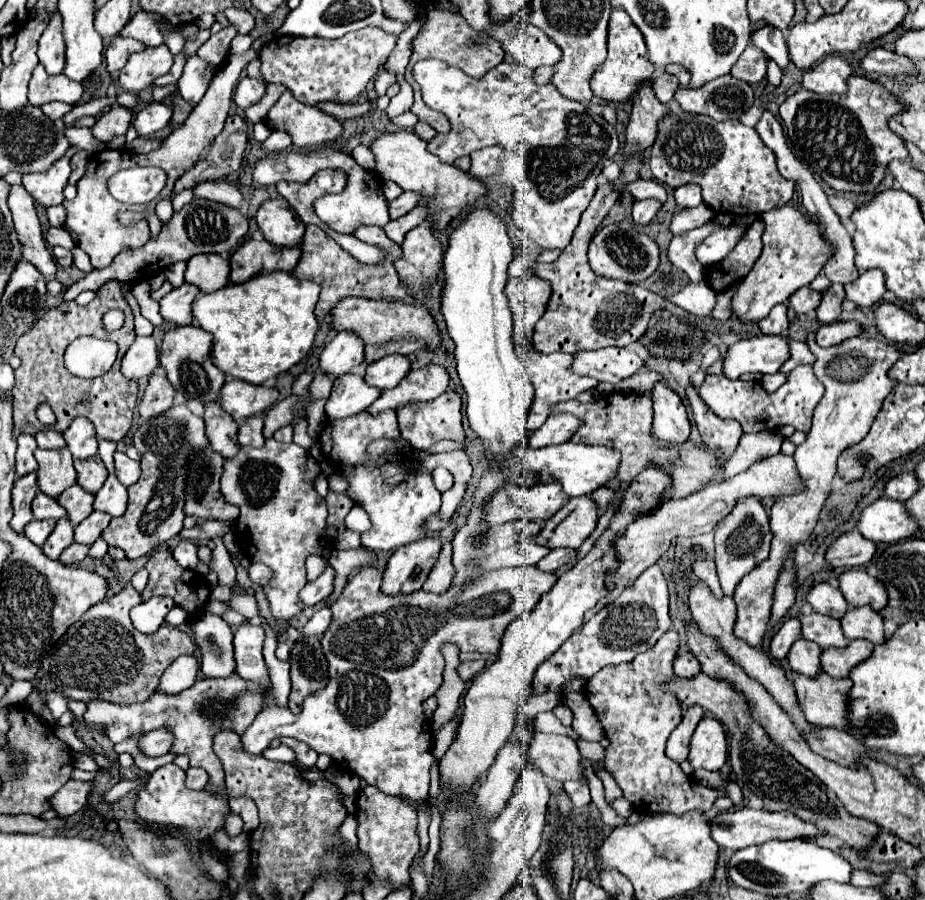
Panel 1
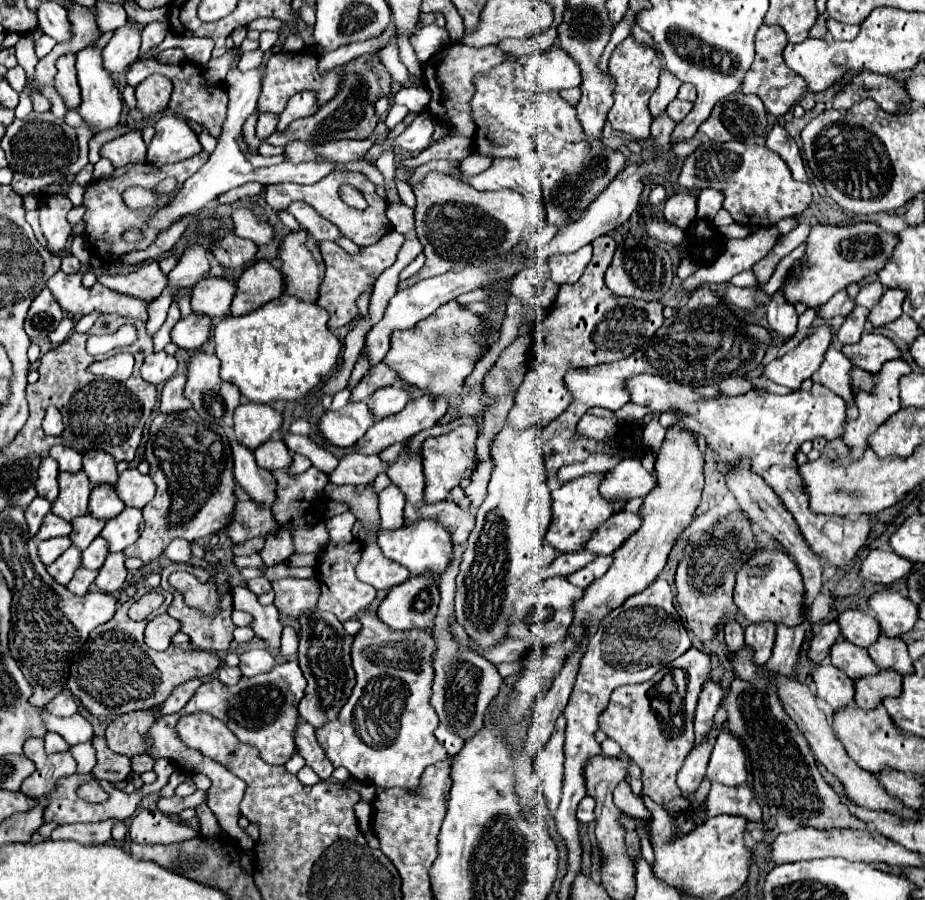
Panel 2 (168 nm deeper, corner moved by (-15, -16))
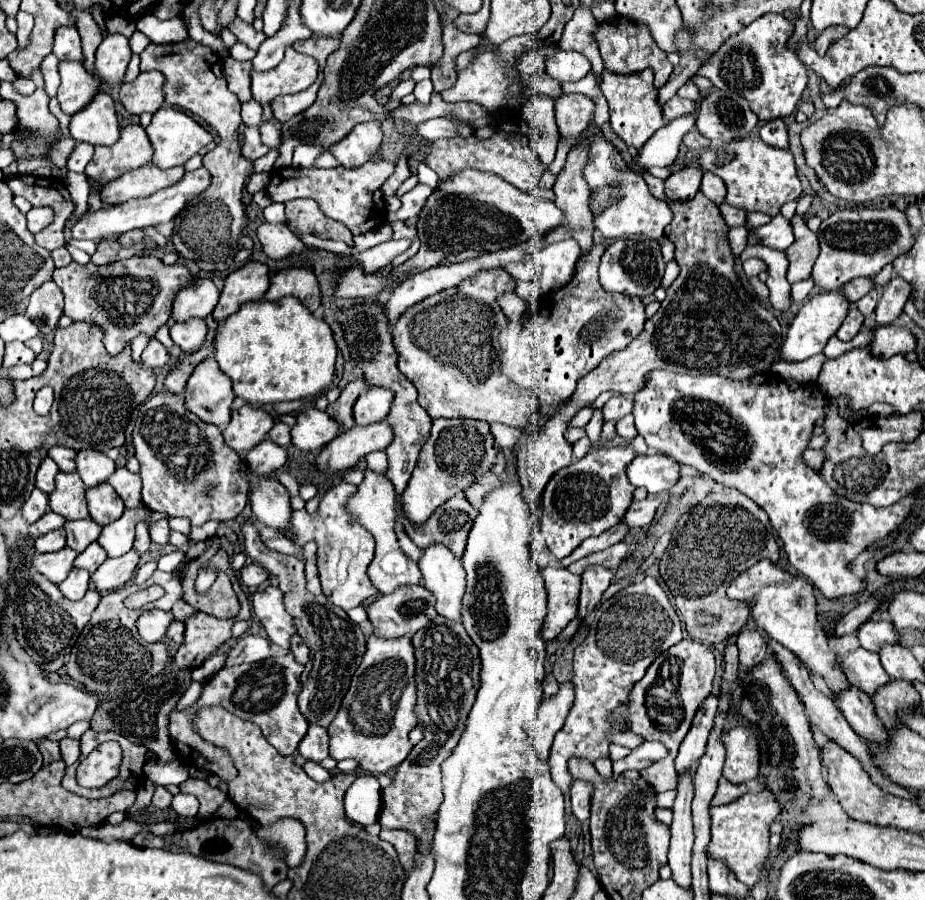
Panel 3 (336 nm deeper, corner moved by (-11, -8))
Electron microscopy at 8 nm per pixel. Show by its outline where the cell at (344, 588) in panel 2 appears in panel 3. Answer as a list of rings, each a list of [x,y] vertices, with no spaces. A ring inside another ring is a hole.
[[[338,482],[334,484],[320,500],[320,512],[316,518],[312,518],[306,510],[292,512],[290,526],[286,530],[288,538],[294,540],[294,544],[304,546],[308,540],[316,540],[318,544],[318,576],[320,576],[320,586],[322,594],[326,596],[328,602],[340,606],[342,610],[350,610],[354,606],[360,606],[368,598],[376,598],[380,592],[372,586],[372,582],[366,576],[366,566],[372,560],[372,536],[352,516],[348,516],[344,504],[350,494],[356,492],[356,486]]]

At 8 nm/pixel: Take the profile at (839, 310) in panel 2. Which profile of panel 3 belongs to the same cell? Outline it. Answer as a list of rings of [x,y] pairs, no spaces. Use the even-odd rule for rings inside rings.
[[[856,278],[856,280],[852,280],[852,282],[848,282],[848,284],[842,286],[842,294],[844,294],[844,298],[846,298],[850,304],[854,304],[854,302],[858,302],[866,292],[870,292],[872,286],[874,286],[874,284],[872,284],[870,278]]]

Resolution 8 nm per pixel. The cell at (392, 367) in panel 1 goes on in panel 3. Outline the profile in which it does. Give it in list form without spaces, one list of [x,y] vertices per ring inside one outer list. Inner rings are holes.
[[[372,386],[366,394],[362,394],[356,400],[354,406],[354,420],[356,424],[372,424],[372,422],[380,422],[388,416],[388,408],[392,406],[394,400],[394,392],[390,392],[388,388],[380,388],[380,386]]]

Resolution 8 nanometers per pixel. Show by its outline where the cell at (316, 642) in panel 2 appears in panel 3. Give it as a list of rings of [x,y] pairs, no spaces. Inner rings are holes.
[[[246,522],[242,524],[240,530],[244,534],[246,556],[252,562],[264,566],[272,576],[278,578],[278,588],[284,592],[286,612],[294,618],[294,626],[298,634],[302,636],[304,644],[310,648],[310,662],[304,666],[304,672],[300,678],[302,692],[298,694],[298,708],[308,722],[328,728],[328,724],[334,720],[340,708],[340,702],[350,686],[350,678],[354,670],[360,666],[364,648],[366,648],[366,636],[362,634],[360,626],[350,622],[350,618],[346,616],[342,608],[336,608],[334,604],[328,604],[324,596],[316,596],[306,590],[302,560],[272,552],[262,544],[257,522]]]

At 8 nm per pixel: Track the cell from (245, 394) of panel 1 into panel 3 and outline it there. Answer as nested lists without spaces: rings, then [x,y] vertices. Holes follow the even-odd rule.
[[[244,404],[242,408],[232,410],[232,420],[228,422],[222,434],[232,450],[244,454],[264,440],[272,424],[274,420],[264,408],[254,408],[250,404]]]

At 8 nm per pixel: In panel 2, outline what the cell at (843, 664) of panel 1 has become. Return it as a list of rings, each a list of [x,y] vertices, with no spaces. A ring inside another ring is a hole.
[[[880,670],[876,676],[864,676],[856,680],[854,702],[872,710],[882,704],[884,698],[898,698],[902,694],[902,676],[894,670]]]

